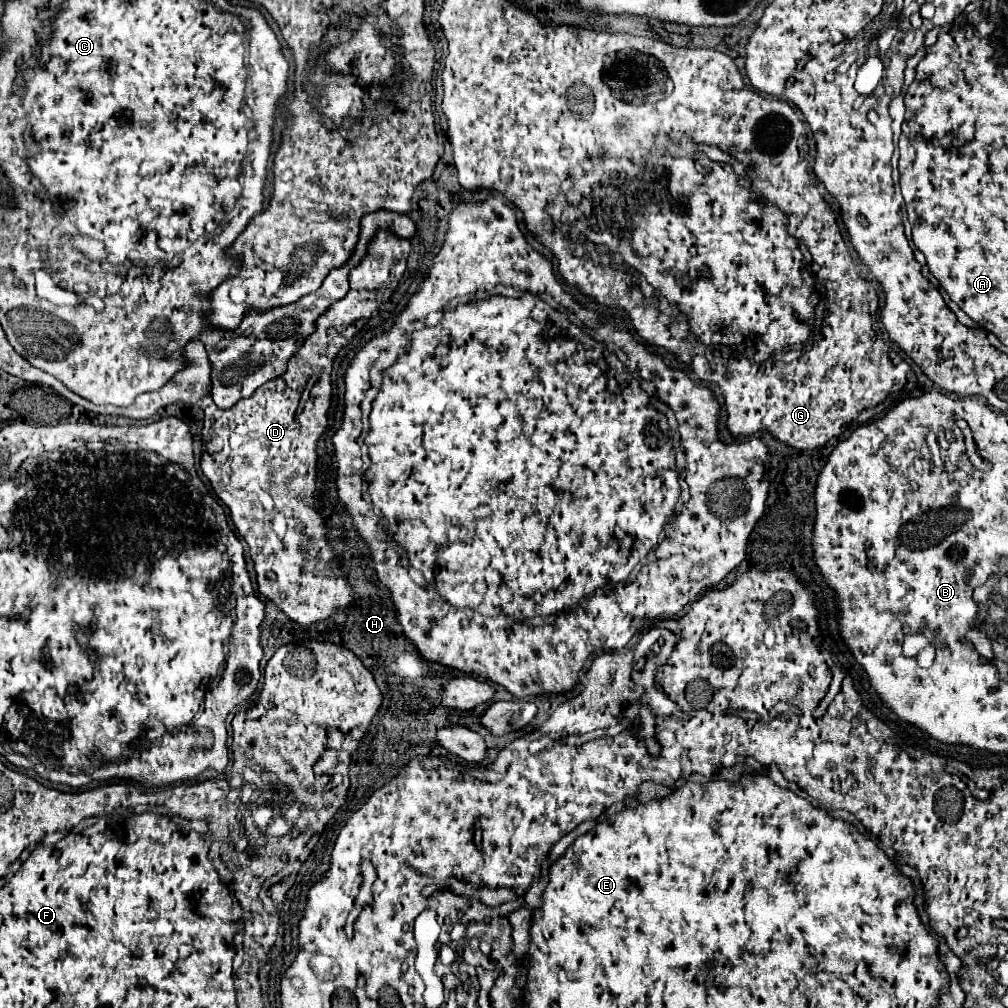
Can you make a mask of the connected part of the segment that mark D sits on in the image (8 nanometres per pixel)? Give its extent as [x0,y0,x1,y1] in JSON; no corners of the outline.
[201,236,413,626]

